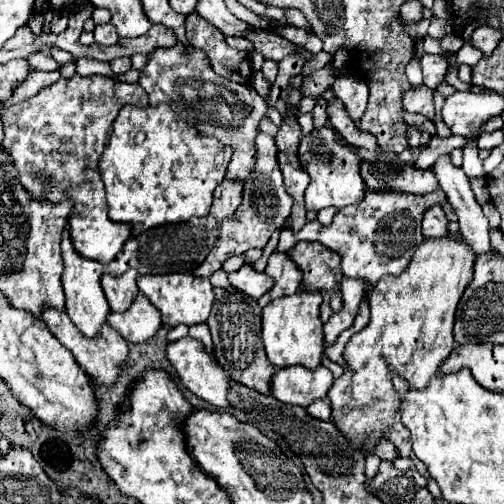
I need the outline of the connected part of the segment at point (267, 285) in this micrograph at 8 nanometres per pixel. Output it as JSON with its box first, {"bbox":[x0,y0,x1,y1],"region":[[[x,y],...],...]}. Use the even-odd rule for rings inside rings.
{"bbox":[228,264,274,300],"region":[[[246,264],[238,272],[228,274],[228,278],[230,278],[230,284],[234,288],[242,290],[244,294],[252,296],[254,300],[258,300],[260,296],[270,292],[272,286],[274,286],[274,280],[270,276],[266,276],[264,272],[256,272],[254,268],[250,268]]]}

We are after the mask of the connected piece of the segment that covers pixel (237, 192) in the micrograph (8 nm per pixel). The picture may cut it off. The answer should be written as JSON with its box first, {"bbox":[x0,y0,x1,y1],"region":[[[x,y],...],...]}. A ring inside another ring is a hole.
{"bbox":[210,178,242,220],"region":[[[226,178],[220,184],[220,188],[216,188],[216,192],[214,192],[214,204],[212,204],[210,214],[216,216],[218,220],[236,216],[236,208],[240,206],[240,196],[242,196],[240,180]]]}

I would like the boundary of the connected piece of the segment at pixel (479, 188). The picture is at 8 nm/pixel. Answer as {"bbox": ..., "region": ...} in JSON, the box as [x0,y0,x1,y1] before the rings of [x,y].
{"bbox":[470,178,490,206],"region":[[[472,178],[472,180],[470,180],[470,184],[472,184],[472,192],[474,192],[476,202],[478,202],[480,206],[482,206],[482,204],[486,204],[486,202],[490,200],[486,178]]]}

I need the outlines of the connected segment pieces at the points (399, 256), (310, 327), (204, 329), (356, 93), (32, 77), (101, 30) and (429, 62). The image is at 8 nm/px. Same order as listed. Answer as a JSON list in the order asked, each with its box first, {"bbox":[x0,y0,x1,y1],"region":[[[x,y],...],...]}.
[{"bbox":[276,188,446,292],"region":[[[440,188],[422,196],[400,196],[400,192],[366,192],[362,202],[342,208],[334,216],[330,226],[322,226],[318,220],[312,220],[306,222],[306,226],[298,234],[294,234],[292,230],[282,230],[276,250],[288,252],[302,240],[320,242],[342,256],[344,276],[364,278],[370,288],[368,292],[372,292],[382,276],[402,274],[402,270],[410,264],[416,248],[422,244],[424,212],[436,204],[444,206],[446,202],[446,194]]]},{"bbox":[262,292,324,370],"region":[[[302,292],[302,294],[276,298],[262,310],[262,340],[264,340],[268,360],[276,368],[300,364],[312,370],[320,366],[324,356],[320,304],[322,304],[320,292]]]},{"bbox":[188,324,212,352],"region":[[[196,324],[196,326],[190,326],[190,332],[188,332],[192,338],[200,340],[202,344],[206,344],[206,348],[212,352],[212,338],[210,338],[210,330],[206,324]]]},{"bbox":[334,74,368,122],"region":[[[340,74],[334,82],[334,92],[336,92],[336,98],[340,98],[346,104],[352,120],[358,122],[358,118],[366,110],[368,86],[354,74]]]},{"bbox":[2,70,60,108],"region":[[[34,70],[34,72],[30,72],[28,78],[12,92],[12,96],[10,96],[6,102],[2,102],[2,106],[8,108],[8,106],[12,106],[12,104],[22,102],[22,100],[34,96],[38,90],[42,90],[42,88],[54,84],[58,78],[60,78],[60,72],[58,72],[58,70],[56,70],[56,72],[40,72],[40,70]]]},{"bbox":[94,24,120,46],"region":[[[100,24],[100,26],[96,26],[94,36],[96,36],[96,42],[100,46],[114,46],[120,40],[120,36],[116,34],[116,28],[112,28],[112,24]]]},{"bbox":[422,56,448,90],"region":[[[422,56],[422,72],[424,72],[424,84],[434,90],[440,82],[444,82],[444,74],[448,70],[448,60],[444,56]]]}]

